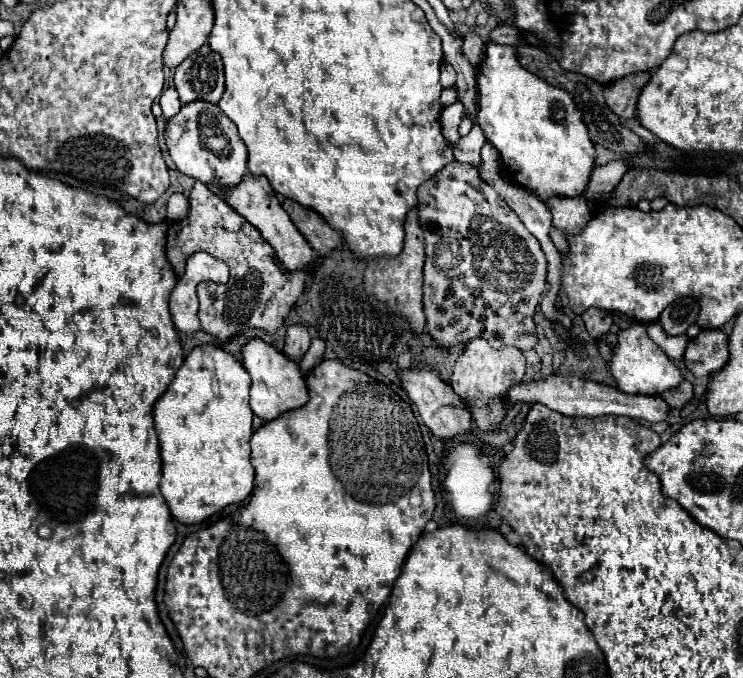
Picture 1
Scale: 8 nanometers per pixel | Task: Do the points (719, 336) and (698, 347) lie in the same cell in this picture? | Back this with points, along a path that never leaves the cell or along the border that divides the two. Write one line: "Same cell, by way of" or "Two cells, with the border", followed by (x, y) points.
Same cell, by way of (707, 340)

